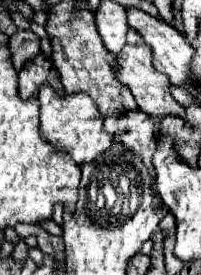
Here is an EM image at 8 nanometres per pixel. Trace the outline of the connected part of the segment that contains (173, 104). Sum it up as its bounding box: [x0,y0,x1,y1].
[119,44,185,118]

